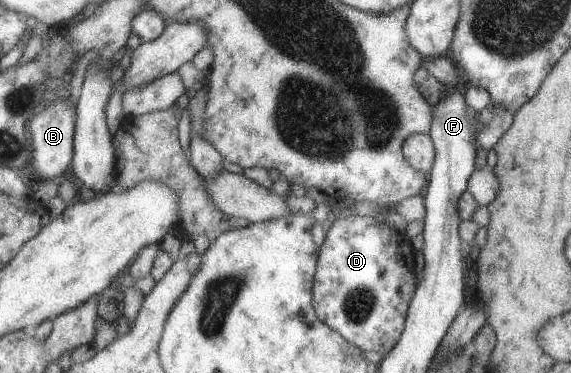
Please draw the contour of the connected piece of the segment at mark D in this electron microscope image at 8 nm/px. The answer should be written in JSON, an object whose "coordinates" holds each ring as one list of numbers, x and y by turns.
{"coordinates":[[349,215,345,218,332,218,331,227,326,230,323,245,318,248,316,273,313,277,312,304,313,309,316,310,317,319,321,323,325,323,329,329,333,329,333,331,339,333,347,343,350,343,359,352,377,351,383,357,386,356,387,352,397,343,397,339,399,339,399,335,403,331,408,305,416,288,415,266,415,250,411,246,411,243,409,243,409,237,405,233,393,229,393,227,389,228,386,221,381,223,377,216]]}

